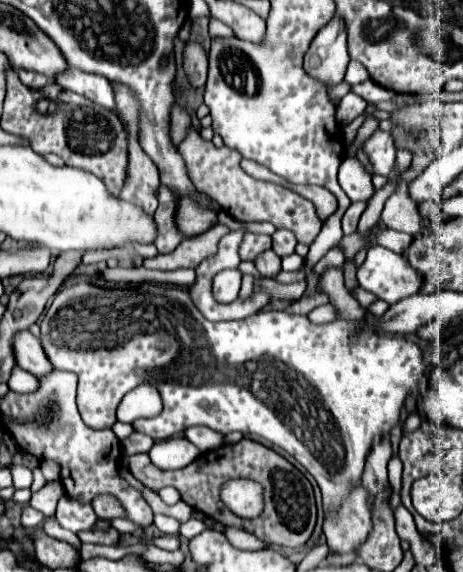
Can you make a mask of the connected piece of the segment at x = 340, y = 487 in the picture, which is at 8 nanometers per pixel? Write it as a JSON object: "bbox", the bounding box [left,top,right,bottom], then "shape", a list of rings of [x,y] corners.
{"bbox":[39,282,423,512],"shape":[[[77,282],[77,284],[71,284],[71,286],[63,288],[61,292],[55,294],[53,304],[49,306],[49,310],[45,312],[45,316],[41,320],[39,340],[41,340],[43,352],[45,352],[45,356],[47,356],[47,360],[51,362],[53,368],[69,370],[69,372],[75,372],[79,376],[77,406],[79,406],[81,418],[91,428],[95,428],[95,430],[111,428],[115,424],[115,410],[117,410],[121,398],[129,390],[133,390],[137,384],[143,384],[143,382],[145,384],[155,384],[159,388],[161,396],[163,396],[163,412],[155,418],[137,420],[133,424],[137,432],[143,432],[143,434],[151,436],[153,440],[167,440],[171,436],[183,434],[191,426],[209,426],[209,428],[219,430],[223,434],[239,430],[239,432],[243,432],[243,436],[267,438],[271,444],[287,450],[297,462],[301,462],[315,476],[315,480],[317,480],[317,484],[323,492],[323,502],[329,508],[329,512],[333,512],[341,504],[343,496],[347,496],[351,484],[361,480],[367,452],[371,450],[373,442],[381,434],[389,434],[389,430],[399,422],[399,412],[401,412],[401,406],[403,406],[407,394],[419,384],[419,378],[423,376],[423,360],[421,360],[421,350],[417,348],[417,344],[413,344],[411,340],[405,340],[405,338],[397,338],[397,336],[371,334],[369,330],[361,332],[357,326],[359,326],[359,322],[345,322],[345,320],[335,320],[335,322],[329,322],[329,324],[315,326],[307,320],[307,316],[291,316],[285,310],[257,312],[249,318],[235,320],[235,322],[209,322],[209,320],[203,318],[203,314],[199,314],[199,310],[191,302],[185,288],[161,286],[161,284],[141,284],[141,286],[125,288],[125,290],[121,290],[121,288],[107,290],[107,288],[87,284],[87,282]]]}

